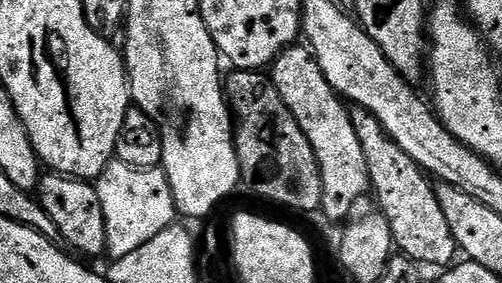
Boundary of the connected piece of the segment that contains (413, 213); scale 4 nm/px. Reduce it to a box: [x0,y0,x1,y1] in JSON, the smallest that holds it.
[351,108,458,267]

